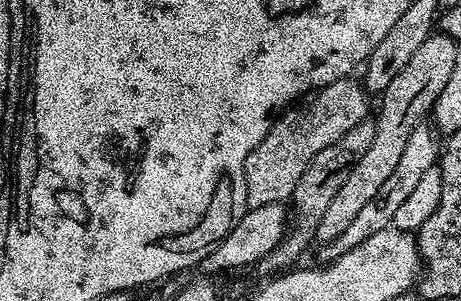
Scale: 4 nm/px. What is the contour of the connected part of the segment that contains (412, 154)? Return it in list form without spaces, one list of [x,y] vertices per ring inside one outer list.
[[[422,124],[413,129],[407,140],[407,148],[403,148],[403,157],[399,160],[395,173],[390,176],[387,185],[379,188],[375,200],[371,200],[371,204],[367,204],[356,214],[355,220],[351,220],[351,224],[344,229],[343,236],[339,236],[333,242],[326,242],[320,247],[322,258],[320,261],[322,263],[333,262],[339,256],[351,252],[351,248],[363,244],[369,236],[375,236],[375,232],[388,230],[392,227],[395,211],[402,206],[403,200],[407,200],[407,195],[419,184],[419,179],[427,173],[427,168],[438,165],[443,146],[440,141],[437,143],[438,135],[432,129],[429,131],[427,126]]]

